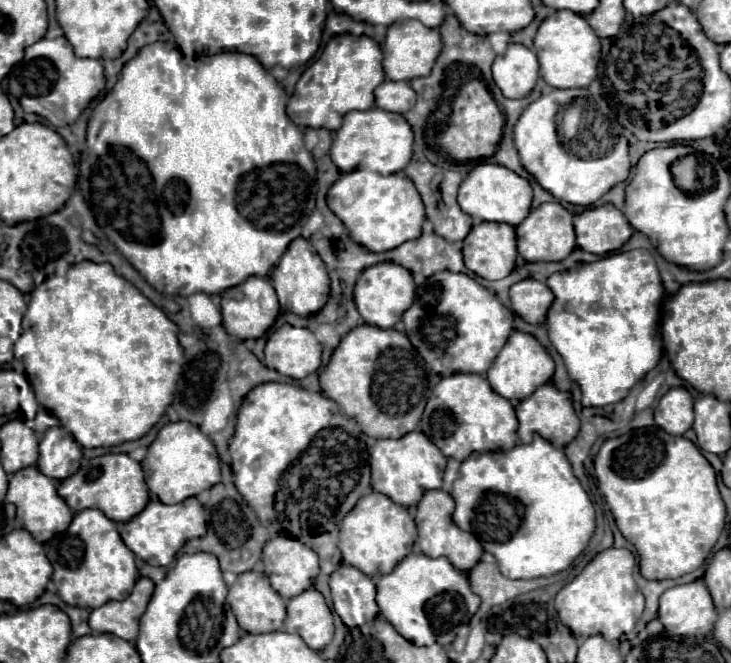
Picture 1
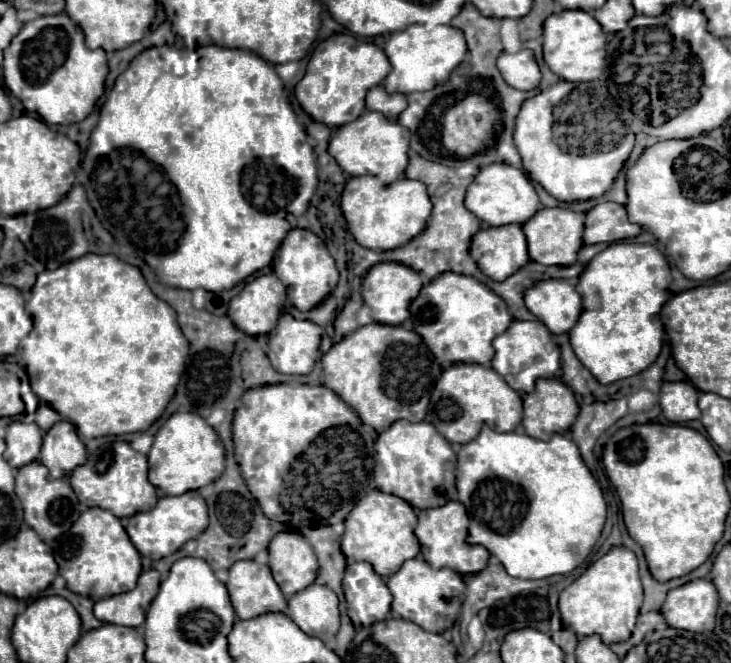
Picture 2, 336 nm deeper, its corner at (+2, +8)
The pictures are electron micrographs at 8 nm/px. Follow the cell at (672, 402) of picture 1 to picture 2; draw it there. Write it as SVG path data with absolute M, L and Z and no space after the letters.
M664 382L660 388L660 408L674 424L696 420L700 418L698 390L690 382Z

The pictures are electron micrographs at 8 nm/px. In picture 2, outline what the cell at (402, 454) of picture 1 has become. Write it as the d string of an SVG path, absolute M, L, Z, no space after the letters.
M398 420L376 440L374 482L378 490L400 496L414 508L438 508L450 500L456 500L454 468L456 454L452 452L450 442L446 442L430 422L412 424L408 420Z

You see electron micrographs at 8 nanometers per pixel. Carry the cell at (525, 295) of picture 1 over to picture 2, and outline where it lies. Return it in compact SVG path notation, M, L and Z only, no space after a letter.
M544 280L528 290L524 300L528 310L544 322L552 334L568 332L582 312L580 294L568 280Z

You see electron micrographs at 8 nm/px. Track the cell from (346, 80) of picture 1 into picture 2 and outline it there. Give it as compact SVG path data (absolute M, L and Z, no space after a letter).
M334 34L320 42L308 62L304 78L296 84L296 98L300 106L316 120L326 126L342 126L356 120L364 110L366 92L382 84L390 72L386 54L370 44L362 42L352 34Z

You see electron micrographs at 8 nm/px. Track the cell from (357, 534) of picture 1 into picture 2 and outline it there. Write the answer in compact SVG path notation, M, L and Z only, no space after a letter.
M370 490L348 514L346 532L342 536L342 552L348 562L368 562L376 574L390 576L398 572L406 560L420 554L420 542L416 540L414 528L416 514L408 502L380 490Z

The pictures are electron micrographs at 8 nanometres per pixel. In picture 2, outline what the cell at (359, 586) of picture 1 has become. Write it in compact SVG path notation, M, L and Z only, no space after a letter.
M368 562L348 564L342 588L348 604L348 616L356 628L372 626L390 614L392 594Z

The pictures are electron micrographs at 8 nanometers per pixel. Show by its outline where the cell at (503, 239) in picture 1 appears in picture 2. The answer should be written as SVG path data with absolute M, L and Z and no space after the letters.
M520 224L480 230L472 238L470 254L478 268L496 282L506 280L530 260Z

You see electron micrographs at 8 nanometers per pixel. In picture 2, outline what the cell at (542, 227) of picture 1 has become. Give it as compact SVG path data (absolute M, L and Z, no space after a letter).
M542 208L538 210L524 226L524 234L528 238L530 258L538 264L546 266L572 266L576 262L578 250L582 248L582 232L584 232L584 214L566 210L566 208Z

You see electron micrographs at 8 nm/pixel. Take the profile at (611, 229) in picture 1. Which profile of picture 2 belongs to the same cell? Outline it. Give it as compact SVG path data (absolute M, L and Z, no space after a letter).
M602 202L596 204L590 212L586 212L584 244L618 242L624 238L634 238L640 232L642 228L628 220L626 208L622 204Z

